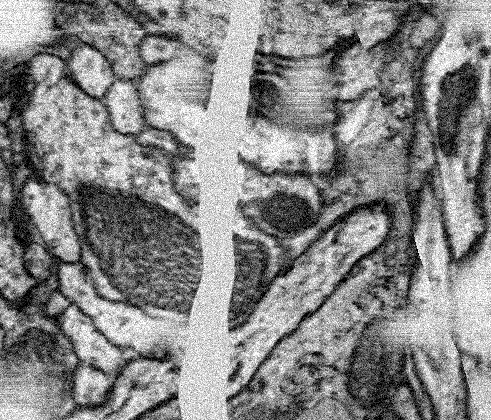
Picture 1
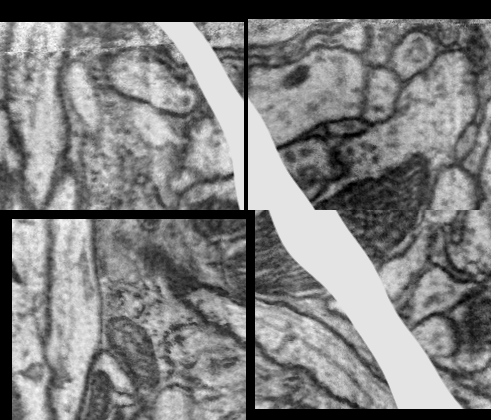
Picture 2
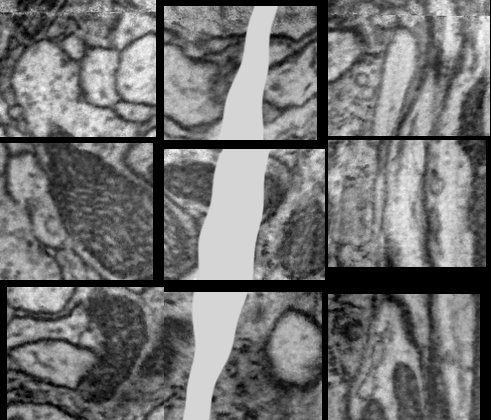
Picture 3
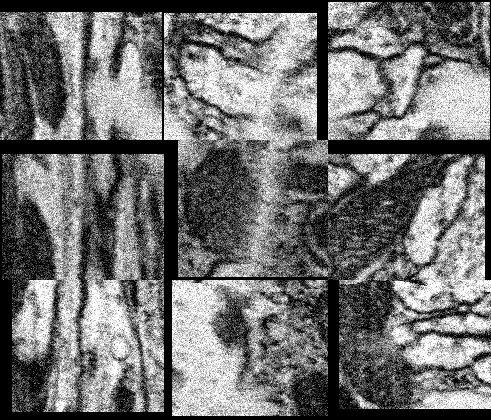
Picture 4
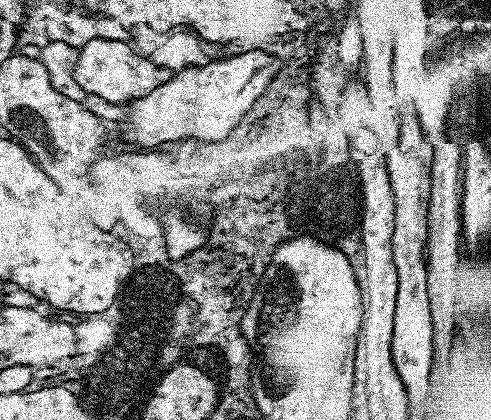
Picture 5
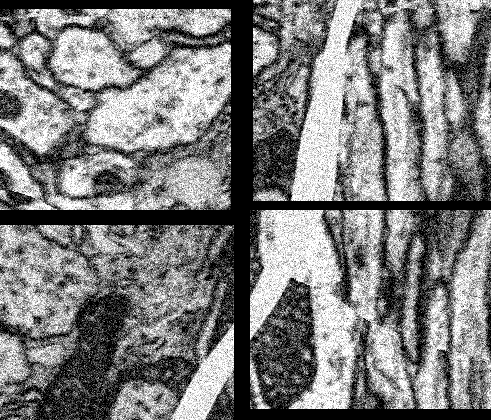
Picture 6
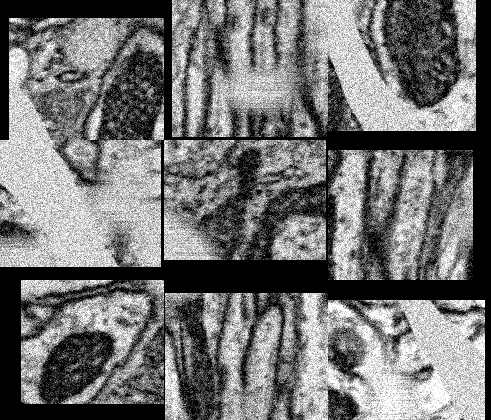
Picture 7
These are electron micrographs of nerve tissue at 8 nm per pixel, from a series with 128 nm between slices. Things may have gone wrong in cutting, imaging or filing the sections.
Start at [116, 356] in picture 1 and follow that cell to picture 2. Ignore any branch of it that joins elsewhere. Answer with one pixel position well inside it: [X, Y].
[435, 292]

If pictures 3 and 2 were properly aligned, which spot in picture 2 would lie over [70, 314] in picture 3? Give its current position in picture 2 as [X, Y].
[442, 286]

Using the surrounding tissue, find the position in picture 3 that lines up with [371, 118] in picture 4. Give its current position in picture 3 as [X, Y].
[111, 102]

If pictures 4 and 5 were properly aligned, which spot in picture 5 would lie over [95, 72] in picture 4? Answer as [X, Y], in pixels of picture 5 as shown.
[384, 77]

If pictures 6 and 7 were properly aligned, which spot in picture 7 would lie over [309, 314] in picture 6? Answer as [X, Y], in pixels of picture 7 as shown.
[445, 16]

